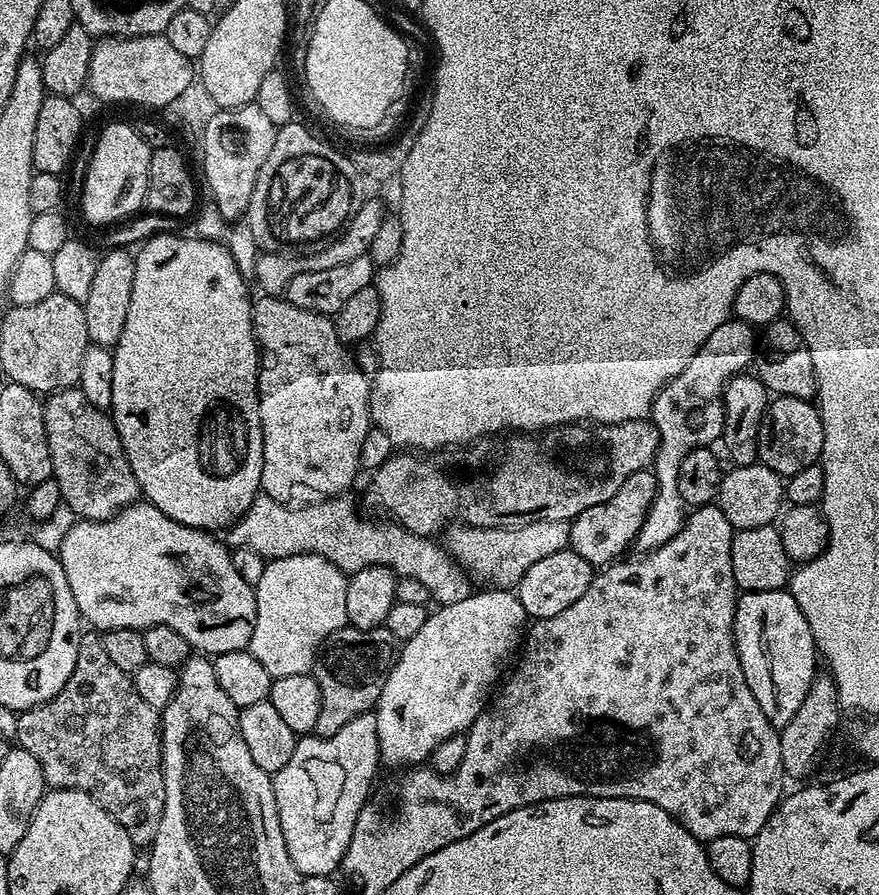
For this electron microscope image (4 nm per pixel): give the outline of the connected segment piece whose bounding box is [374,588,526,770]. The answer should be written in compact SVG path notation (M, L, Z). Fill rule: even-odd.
M502 588L480 591L484 592L473 591L462 598L462 602L437 607L429 615L426 626L422 626L414 638L403 641L396 664L386 678L386 686L382 686L380 701L374 709L380 758L387 767L389 764L395 770L407 770L423 765L442 742L467 733L489 703L494 692L492 683L505 675L504 663L508 659L511 661L521 647L526 632L526 617L515 591Z

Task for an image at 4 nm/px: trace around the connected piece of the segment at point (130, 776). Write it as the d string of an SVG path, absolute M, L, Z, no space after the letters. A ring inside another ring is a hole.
M88 630L78 642L78 658L74 670L70 670L70 678L66 678L66 686L62 686L54 698L17 715L14 740L38 758L38 766L42 766L44 782L49 789L65 788L90 794L90 798L94 798L94 802L130 834L137 849L144 850L154 842L154 834L158 834L158 822L162 822L166 802L160 717L161 713L138 695L131 675L118 670L118 665L106 655L103 639L95 631Z

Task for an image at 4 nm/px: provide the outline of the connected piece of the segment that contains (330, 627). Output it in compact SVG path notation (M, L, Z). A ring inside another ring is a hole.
M298 554L269 560L256 589L256 621L248 648L272 677L309 674L318 650L330 634L348 624L346 586L348 576L334 562L314 554Z

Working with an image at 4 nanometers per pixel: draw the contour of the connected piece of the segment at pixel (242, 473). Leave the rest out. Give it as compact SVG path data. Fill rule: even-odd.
M163 234L150 237L139 245L134 262L134 290L130 290L130 306L126 309L126 322L122 325L122 334L116 347L112 349L114 358L114 398L110 415L118 430L122 450L134 470L134 478L140 487L141 497L153 504L166 518L182 522L182 526L201 528L203 532L219 533L227 530L240 519L242 514L254 502L260 492L262 478L262 426L260 425L260 358L256 347L256 334L252 331L252 301L248 296L249 281L238 270L234 258L223 244L214 240L205 240L199 235L184 237L181 234Z

